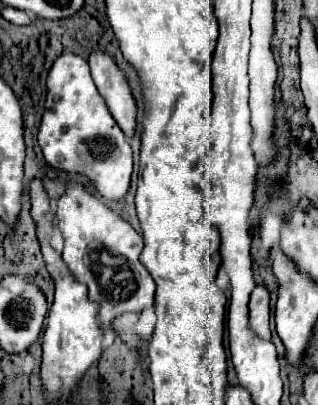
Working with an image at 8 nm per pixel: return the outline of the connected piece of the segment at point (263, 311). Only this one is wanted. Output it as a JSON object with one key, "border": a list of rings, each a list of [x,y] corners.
{"border":[[[257,285],[251,293],[249,301],[249,323],[251,329],[261,337],[261,339],[271,339],[271,329],[269,329],[269,291],[263,285]]]}

